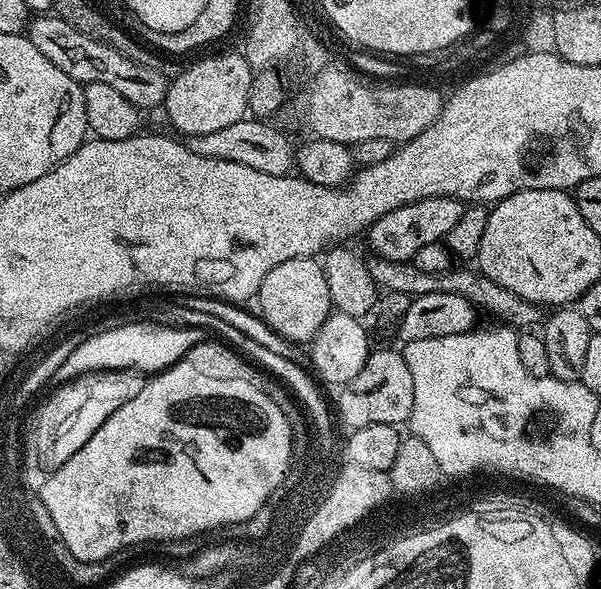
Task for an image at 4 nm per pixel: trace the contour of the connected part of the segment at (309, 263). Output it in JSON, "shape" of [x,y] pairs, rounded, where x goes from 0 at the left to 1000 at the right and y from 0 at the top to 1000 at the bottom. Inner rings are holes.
{"shape":[[[524,438],[469,443],[463,457],[443,463],[429,503],[429,533],[463,567],[486,581],[511,584],[536,559],[536,552],[556,523],[549,511],[549,491],[542,484],[542,463]]]}

